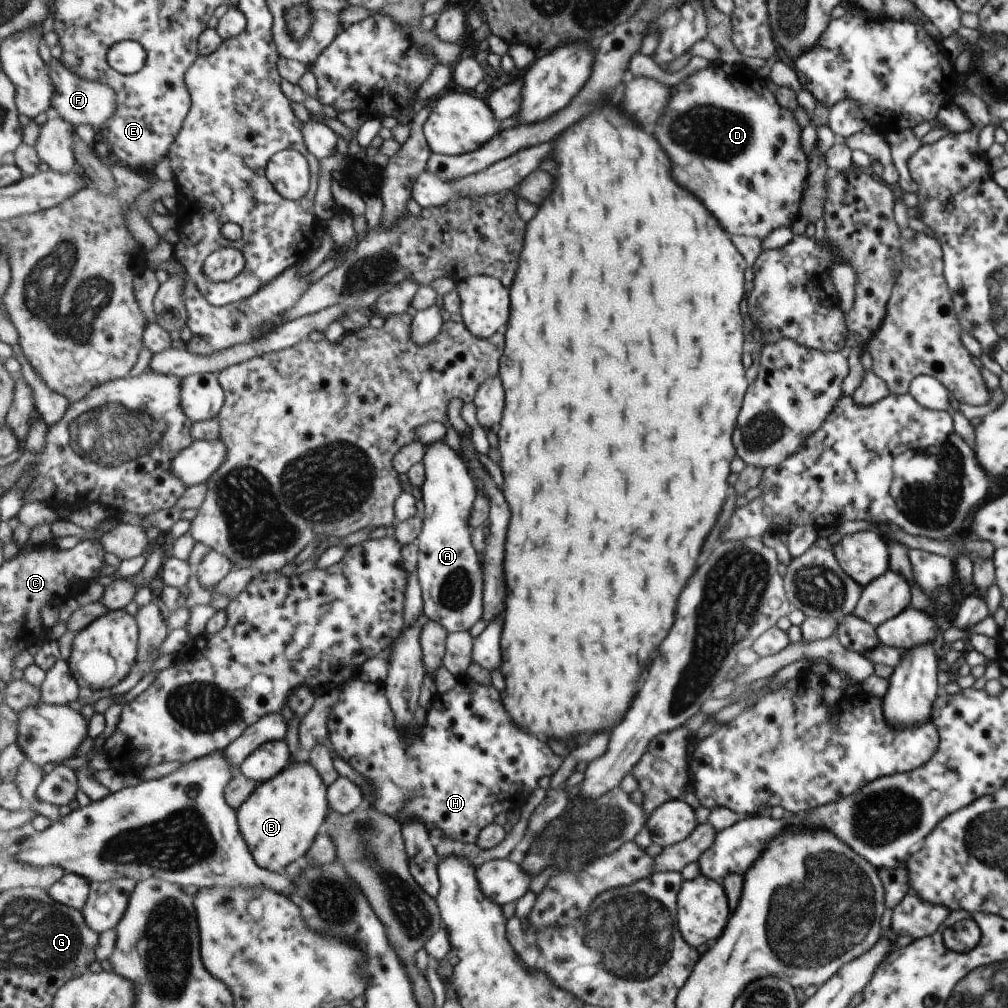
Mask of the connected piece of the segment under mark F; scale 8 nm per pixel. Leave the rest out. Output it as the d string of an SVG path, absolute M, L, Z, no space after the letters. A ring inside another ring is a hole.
M52 60L49 68L50 76L56 86L53 106L56 112L62 116L62 119L68 120L75 126L90 124L96 132L100 132L117 110L116 92L113 88L107 84L80 77L60 60Z

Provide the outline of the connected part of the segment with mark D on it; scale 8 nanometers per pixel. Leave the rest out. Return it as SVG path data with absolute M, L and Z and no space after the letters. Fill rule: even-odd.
M711 63L668 88L668 103L653 126L653 136L661 142L661 150L673 158L673 178L685 190L697 194L705 202L705 210L729 234L758 239L765 238L772 230L791 226L800 211L799 200L807 176L807 160L799 144L802 129L789 109L776 101L775 94L767 88L768 81L743 64Z

